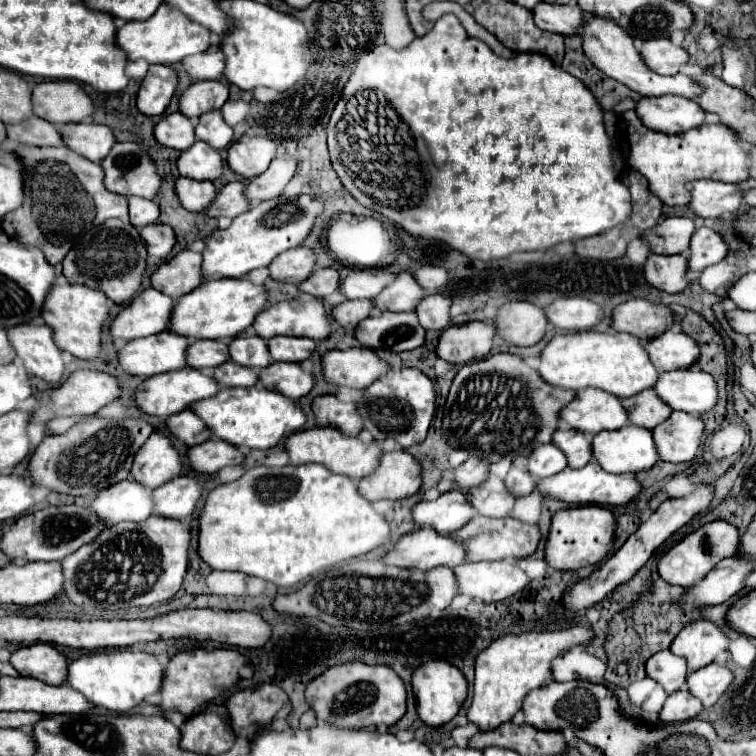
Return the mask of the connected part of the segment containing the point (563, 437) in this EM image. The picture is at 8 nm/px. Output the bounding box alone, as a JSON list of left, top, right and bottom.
[551,429,591,469]

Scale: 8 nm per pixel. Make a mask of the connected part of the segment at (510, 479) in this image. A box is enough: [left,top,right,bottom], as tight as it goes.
[505,469,537,497]

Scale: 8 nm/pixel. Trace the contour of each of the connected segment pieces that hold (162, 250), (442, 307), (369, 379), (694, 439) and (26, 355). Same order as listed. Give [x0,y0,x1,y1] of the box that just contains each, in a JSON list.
[[141,223,175,259],[415,295,451,329],[321,349,387,387],[651,411,703,463],[7,323,63,383]]

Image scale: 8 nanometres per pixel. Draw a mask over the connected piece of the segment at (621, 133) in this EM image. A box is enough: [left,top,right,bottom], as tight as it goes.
[617,109,749,207]

